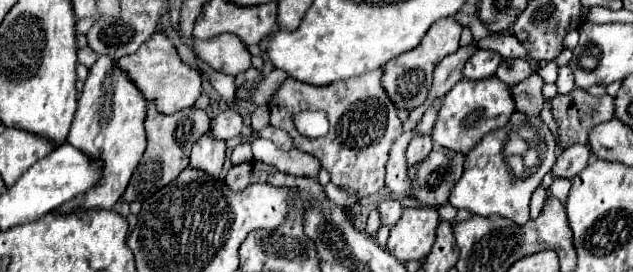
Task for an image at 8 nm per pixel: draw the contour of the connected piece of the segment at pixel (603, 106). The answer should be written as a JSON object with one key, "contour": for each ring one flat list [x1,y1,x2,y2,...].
{"contour":[[574,88,566,96,556,94,552,98,552,116,558,124,558,142,562,148,586,144,592,126,614,118,614,98,608,94,596,98,582,88]]}

